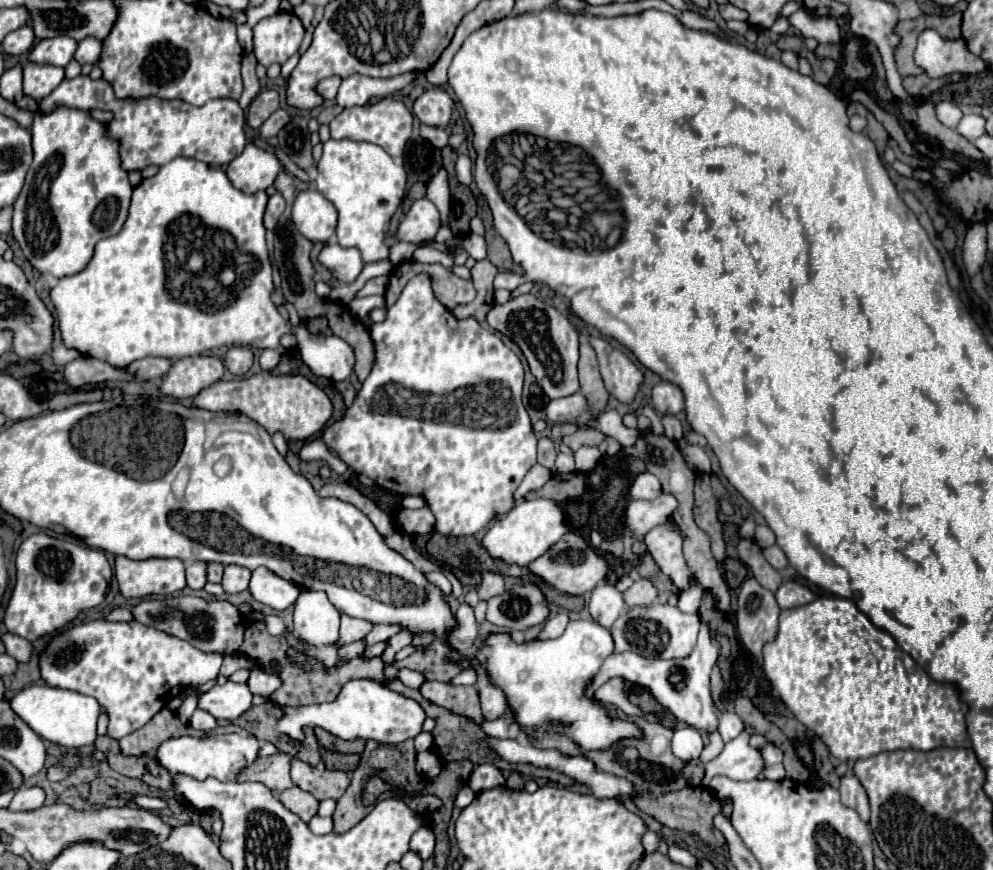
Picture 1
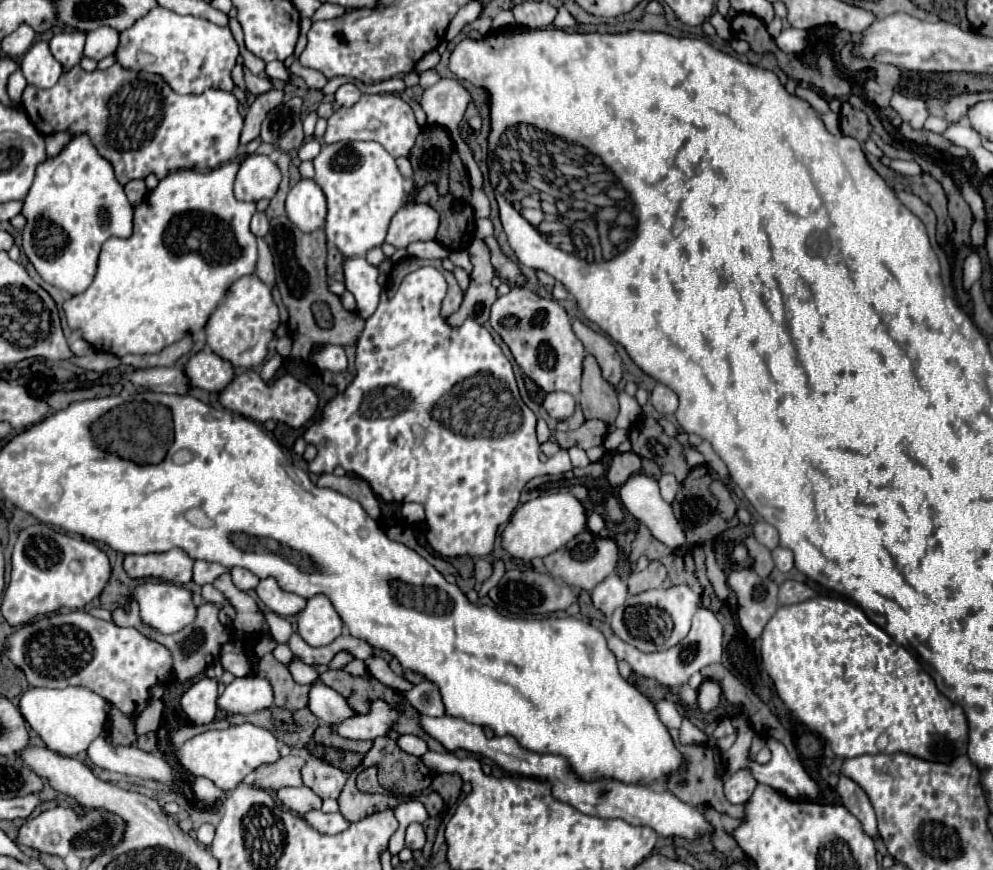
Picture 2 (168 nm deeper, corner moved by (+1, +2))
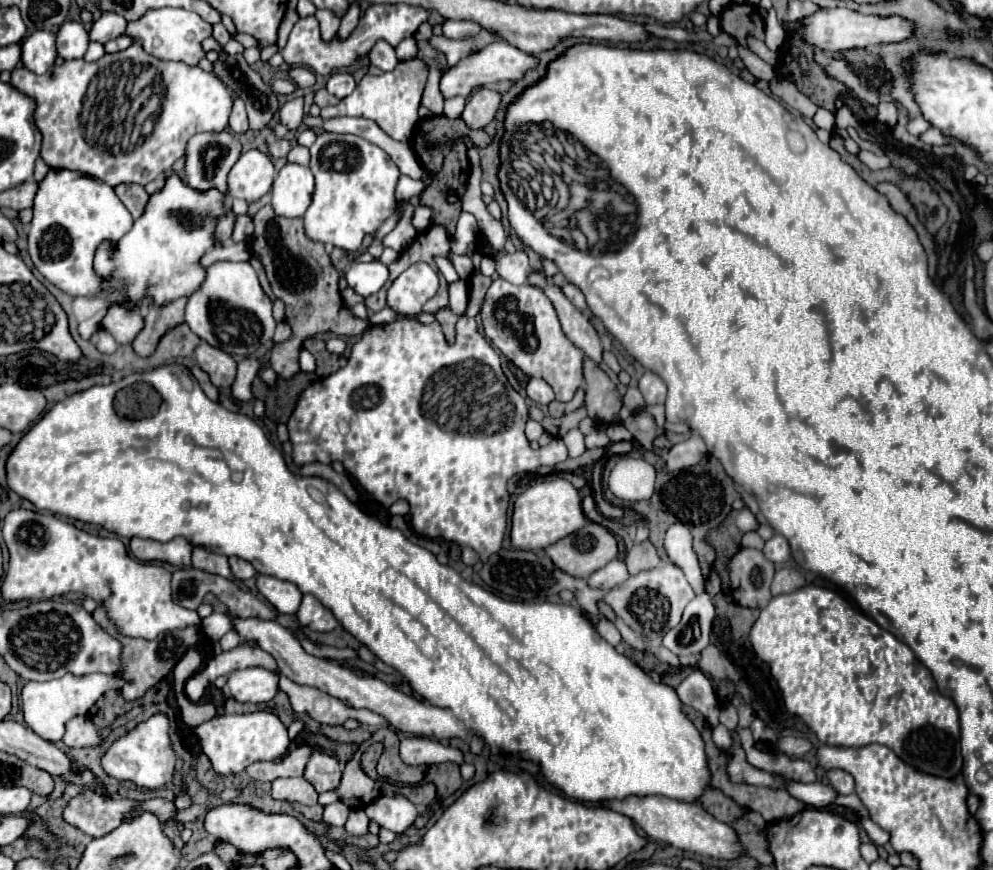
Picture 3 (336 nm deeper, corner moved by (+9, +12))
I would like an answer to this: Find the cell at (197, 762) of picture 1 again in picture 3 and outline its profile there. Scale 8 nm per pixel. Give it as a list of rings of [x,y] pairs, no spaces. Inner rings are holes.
[[[257,710],[253,714],[215,716],[213,720],[197,726],[195,734],[217,774],[239,774],[253,762],[277,760],[287,752],[291,744],[287,726],[275,714],[265,710]]]

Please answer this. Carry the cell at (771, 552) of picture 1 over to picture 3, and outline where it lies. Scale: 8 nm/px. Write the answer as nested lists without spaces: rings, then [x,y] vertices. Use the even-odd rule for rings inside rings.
[[[775,534],[771,540],[765,542],[765,548],[763,548],[763,556],[767,556],[767,560],[771,560],[773,564],[783,564],[791,558],[791,552],[789,552],[789,542]]]

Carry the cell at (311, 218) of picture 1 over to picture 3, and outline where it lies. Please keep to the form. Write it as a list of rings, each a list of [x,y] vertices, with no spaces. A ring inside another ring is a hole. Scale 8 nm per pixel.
[[[285,164],[275,176],[271,204],[277,216],[299,218],[305,214],[313,196],[313,174],[307,166]]]

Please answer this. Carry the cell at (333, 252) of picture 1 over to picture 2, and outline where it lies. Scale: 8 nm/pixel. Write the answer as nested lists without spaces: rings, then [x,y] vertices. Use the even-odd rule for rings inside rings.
[[[363,256],[345,258],[343,272],[345,272],[345,286],[357,300],[357,314],[367,320],[377,310],[379,304],[379,292],[381,292],[381,286],[377,284],[379,272]]]

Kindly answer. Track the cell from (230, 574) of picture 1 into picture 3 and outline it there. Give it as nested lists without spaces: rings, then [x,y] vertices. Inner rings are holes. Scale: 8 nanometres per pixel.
[[[231,556],[231,558],[229,558],[229,564],[231,564],[231,572],[233,572],[239,580],[249,580],[249,578],[253,578],[253,576],[257,574],[255,568],[253,568],[247,560],[243,560],[243,558]]]

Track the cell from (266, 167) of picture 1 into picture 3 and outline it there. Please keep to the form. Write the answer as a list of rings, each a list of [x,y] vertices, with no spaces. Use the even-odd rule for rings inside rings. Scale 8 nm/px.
[[[249,150],[241,154],[237,164],[229,172],[229,196],[241,198],[245,202],[257,202],[271,190],[275,178],[275,168],[269,156],[259,150]]]

